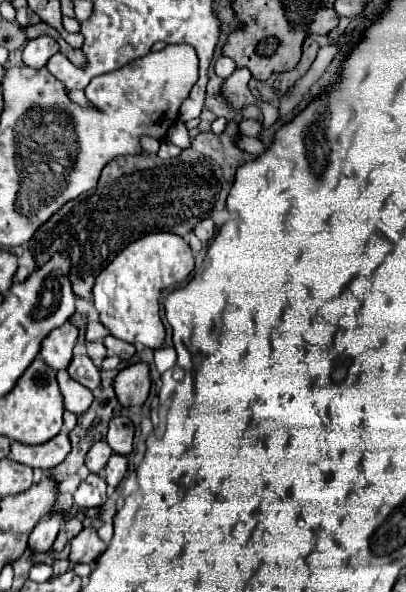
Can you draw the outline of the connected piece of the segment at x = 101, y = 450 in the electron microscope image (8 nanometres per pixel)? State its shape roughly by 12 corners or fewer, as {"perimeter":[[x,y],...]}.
{"perimeter":[[97,442],[85,456],[85,466],[93,474],[105,468],[113,450]]}

